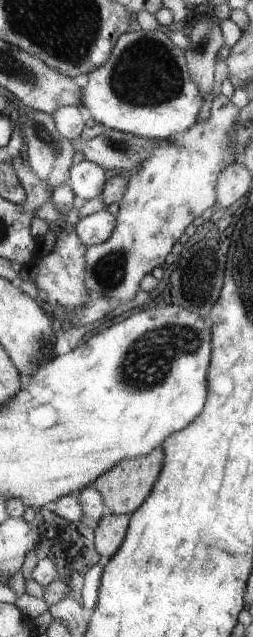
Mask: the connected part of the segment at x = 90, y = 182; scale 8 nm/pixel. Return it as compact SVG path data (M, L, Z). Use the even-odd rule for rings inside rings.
M83 160L69 171L69 184L80 203L101 195L108 181L107 170L94 162Z

